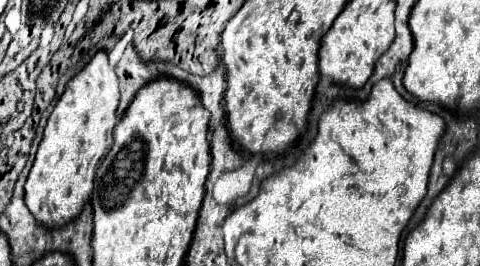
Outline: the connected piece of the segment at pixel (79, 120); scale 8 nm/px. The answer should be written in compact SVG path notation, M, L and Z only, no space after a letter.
M100 50L96 52L90 62L66 84L64 94L60 96L54 112L48 118L36 160L32 164L32 170L26 180L26 206L32 212L32 216L42 222L44 226L62 226L68 220L72 220L84 206L84 202L92 194L92 184L96 170L104 156L108 154L112 146L112 132L118 124L118 102L120 102L120 90L118 90L118 78L114 68L108 64L108 52Z

